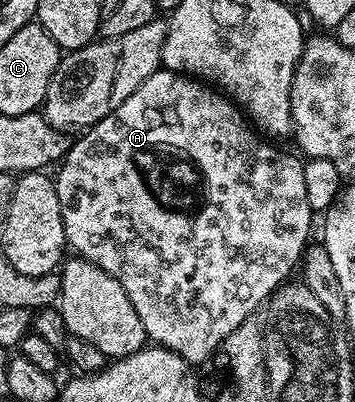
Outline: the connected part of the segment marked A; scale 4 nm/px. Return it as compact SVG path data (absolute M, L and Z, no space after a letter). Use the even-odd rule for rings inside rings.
M160 68L152 76L148 76L148 80L144 80L144 84L140 84L140 88L136 88L136 92L132 92L132 96L128 96L128 100L124 100L124 104L120 104L108 116L104 116L92 127L89 127L81 135L79 142L75 141L70 149L66 152L66 157L62 159L57 167L56 185L58 195L60 196L60 216L64 216L64 232L66 233L66 241L69 249L75 255L81 256L87 262L96 264L100 268L104 268L104 272L108 272L108 276L112 276L124 288L124 292L128 292L128 300L132 300L132 308L136 308L136 316L140 316L140 324L144 324L144 332L147 339L151 343L163 346L165 350L176 352L180 357L191 364L199 364L198 362L206 362L215 357L219 344L228 336L232 336L232 332L236 332L236 328L240 328L240 324L251 321L254 309L258 305L261 307L263 303L269 299L270 295L287 281L286 278L290 273L295 273L296 267L301 263L303 254L306 253L308 239L310 234L310 217L312 211L308 200L304 196L304 172L302 171L302 162L294 159L292 155L285 154L282 150L277 150L277 145L271 144L251 123L248 121L241 109L225 93L219 92L217 89L211 88L207 83L189 77L185 74L177 74L175 70L167 70Z

